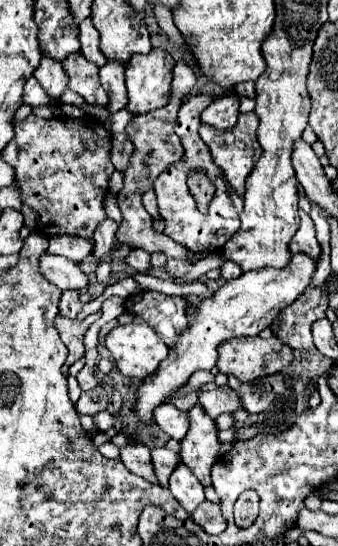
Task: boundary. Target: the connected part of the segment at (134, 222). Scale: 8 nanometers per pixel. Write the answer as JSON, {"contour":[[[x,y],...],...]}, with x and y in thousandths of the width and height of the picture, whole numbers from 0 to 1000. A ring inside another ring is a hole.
{"contour":[[[521,115],[515,123],[515,174],[503,181],[503,189],[479,200],[462,203],[438,203],[426,211],[396,214],[379,233],[373,233],[373,247],[396,266],[396,280],[385,288],[379,310],[367,313],[367,342],[349,353],[349,379],[361,386],[361,408],[343,423],[343,438],[355,445],[391,445],[396,454],[420,454],[444,465],[456,462],[485,463],[491,471],[512,474],[550,474],[556,460],[521,441],[503,438],[488,429],[462,427],[450,418],[450,397],[432,390],[426,375],[420,375],[420,357],[450,342],[456,328],[509,299],[533,295],[544,288],[544,269],[533,266],[527,247],[515,244],[515,229],[521,229],[521,207],[527,196],[544,181],[544,174],[562,170],[562,163],[580,152],[580,137],[568,130],[568,123],[556,115]]]}

